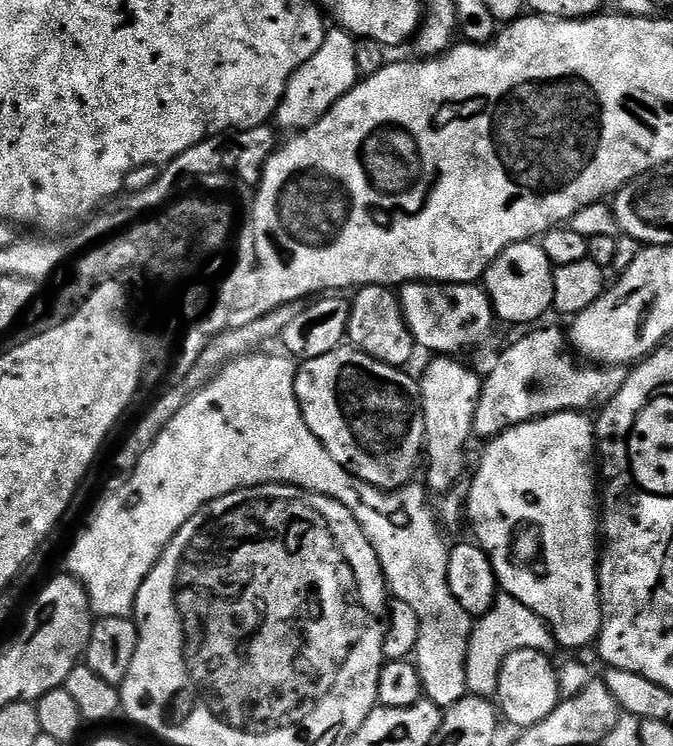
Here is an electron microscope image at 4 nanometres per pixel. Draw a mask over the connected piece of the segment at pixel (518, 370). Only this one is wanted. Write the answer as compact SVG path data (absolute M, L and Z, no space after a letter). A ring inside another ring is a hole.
M540 328L516 340L496 360L489 376L485 375L476 407L474 432L477 437L501 436L507 428L525 424L559 412L587 413L588 408L603 409L622 390L629 369L624 366L597 366L575 360L564 352L566 336L556 328Z

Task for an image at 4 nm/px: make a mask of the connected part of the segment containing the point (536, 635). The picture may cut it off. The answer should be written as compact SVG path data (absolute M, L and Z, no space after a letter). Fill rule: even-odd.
M507 594L497 595L494 606L485 616L475 621L466 656L466 682L469 693L477 696L496 696L496 687L500 681L502 662L518 650L538 650L545 654L557 647L556 636L548 623L530 606L522 606L518 598Z

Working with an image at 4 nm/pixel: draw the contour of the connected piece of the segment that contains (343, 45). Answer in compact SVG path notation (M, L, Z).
M343 30L329 31L314 58L310 58L290 78L286 94L278 106L274 117L281 129L303 130L317 124L344 95L358 83L358 73L354 62L356 40L352 33Z

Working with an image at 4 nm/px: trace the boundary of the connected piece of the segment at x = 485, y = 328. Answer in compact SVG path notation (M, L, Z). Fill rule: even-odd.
M413 282L403 285L398 295L410 334L428 354L460 354L463 348L482 343L491 334L492 323L498 320L487 292L479 283Z

